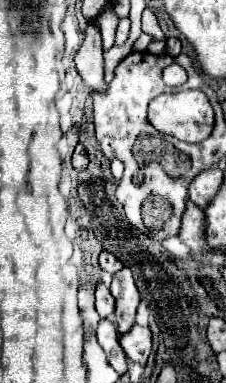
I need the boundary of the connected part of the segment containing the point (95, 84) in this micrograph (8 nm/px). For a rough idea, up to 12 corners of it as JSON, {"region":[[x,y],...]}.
{"region":[[94,22],[86,28],[76,68],[94,92],[104,92],[102,38]]}

